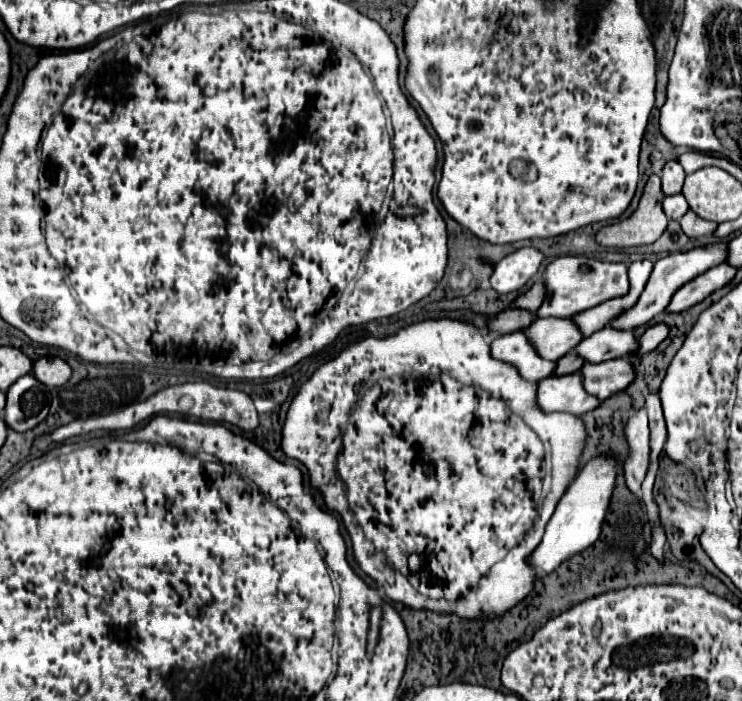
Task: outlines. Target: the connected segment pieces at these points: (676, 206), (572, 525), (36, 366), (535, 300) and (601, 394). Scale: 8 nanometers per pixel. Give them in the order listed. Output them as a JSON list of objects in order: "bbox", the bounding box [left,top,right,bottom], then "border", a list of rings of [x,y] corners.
[{"bbox":[663,194,689,220],"border":[[[683,194],[665,196],[665,200],[663,200],[663,212],[667,214],[669,220],[679,220],[681,216],[685,216],[687,210],[689,210],[689,204],[687,204]]]},{"bbox":[529,456,615,574],"border":[[[607,456],[593,458],[585,464],[585,468],[577,474],[577,478],[569,484],[563,498],[557,504],[555,514],[551,516],[541,544],[529,556],[529,564],[537,568],[539,574],[551,574],[561,562],[571,558],[573,554],[589,548],[601,532],[601,522],[605,518],[605,510],[615,486],[615,460]]]},{"bbox":[33,356,71,386],"border":[[[41,356],[33,362],[33,376],[45,386],[63,386],[71,376],[71,368],[57,356]]]},{"bbox":[511,284,545,312],"border":[[[533,284],[525,294],[521,294],[519,298],[513,300],[511,308],[521,308],[521,310],[529,310],[529,312],[535,312],[541,304],[541,300],[545,298],[545,286],[543,284]]]},{"bbox":[579,358,633,400],"border":[[[623,358],[609,360],[605,364],[585,364],[579,372],[583,374],[585,392],[599,400],[625,390],[627,384],[633,382],[633,364]]]}]

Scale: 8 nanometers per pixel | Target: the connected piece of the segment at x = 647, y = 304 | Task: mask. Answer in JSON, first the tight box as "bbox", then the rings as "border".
{"bbox":[609,244,725,330],"border":[[[715,244],[715,246],[705,246],[705,248],[693,248],[693,250],[689,250],[689,252],[669,254],[669,256],[665,256],[665,258],[657,260],[657,262],[655,262],[655,268],[653,268],[653,272],[651,272],[651,278],[649,278],[649,282],[647,282],[643,294],[641,294],[639,300],[635,302],[635,306],[631,306],[629,310],[623,310],[619,316],[615,316],[615,318],[609,322],[609,326],[615,328],[615,330],[635,330],[635,328],[647,324],[653,316],[661,314],[661,312],[667,308],[671,296],[673,296],[683,284],[687,284],[687,282],[693,280],[695,276],[707,272],[709,268],[721,264],[723,260],[725,260],[725,244]]]}

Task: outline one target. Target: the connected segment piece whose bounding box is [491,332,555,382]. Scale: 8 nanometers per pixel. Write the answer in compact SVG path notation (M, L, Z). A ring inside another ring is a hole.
M511 332L495 338L491 342L491 358L515 366L519 374L529 382L537 382L545 376L551 376L555 364L555 362L541 360L537 352L533 352L523 332Z

